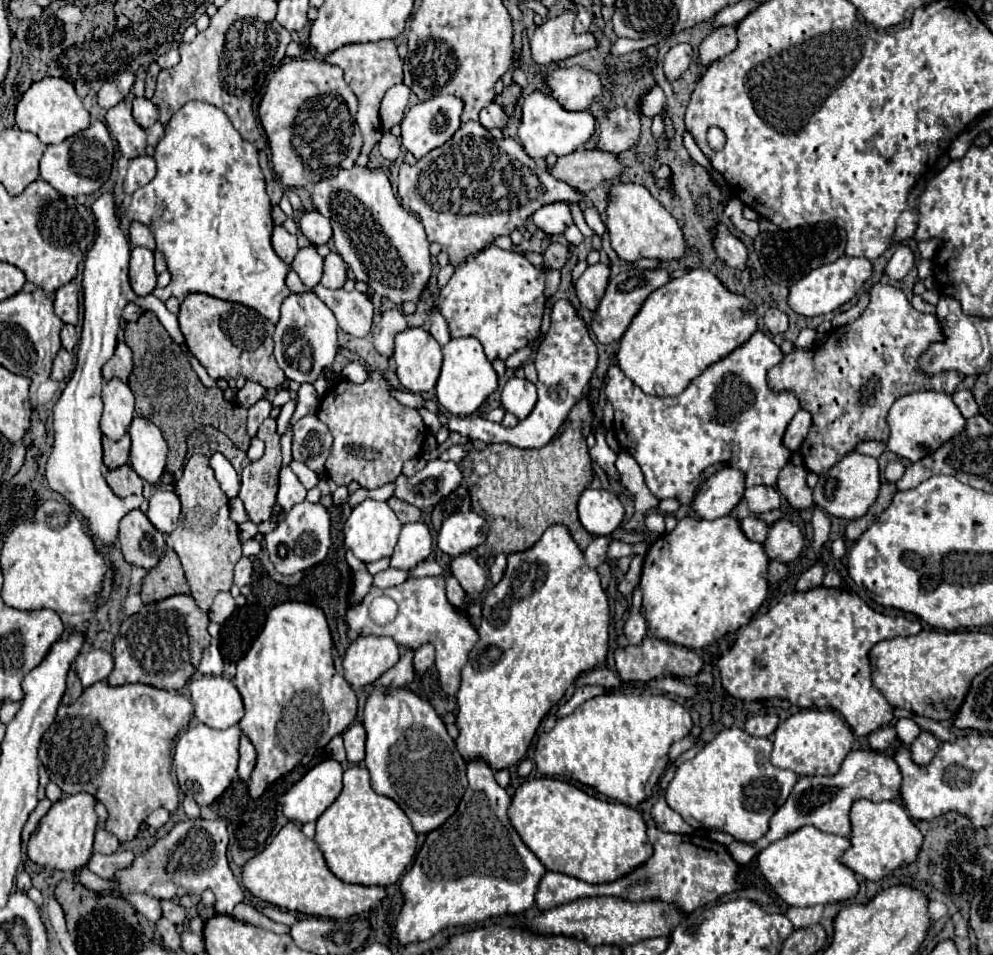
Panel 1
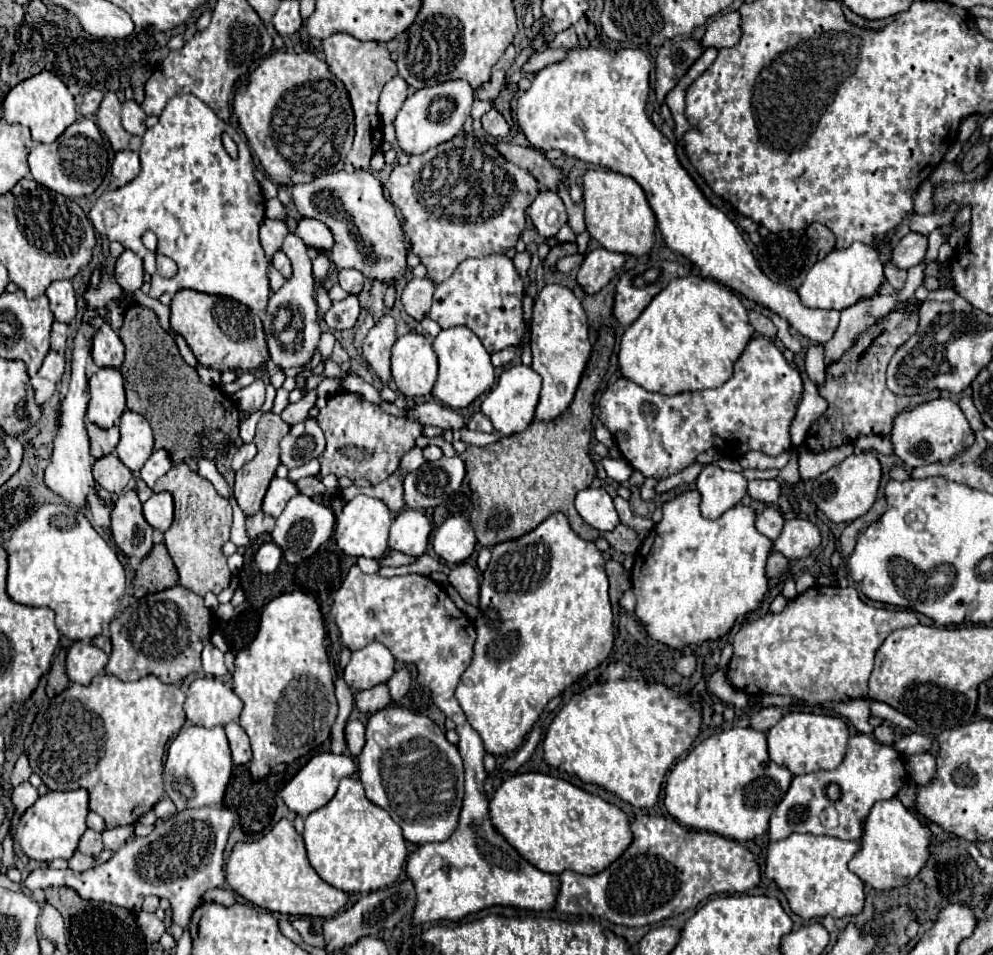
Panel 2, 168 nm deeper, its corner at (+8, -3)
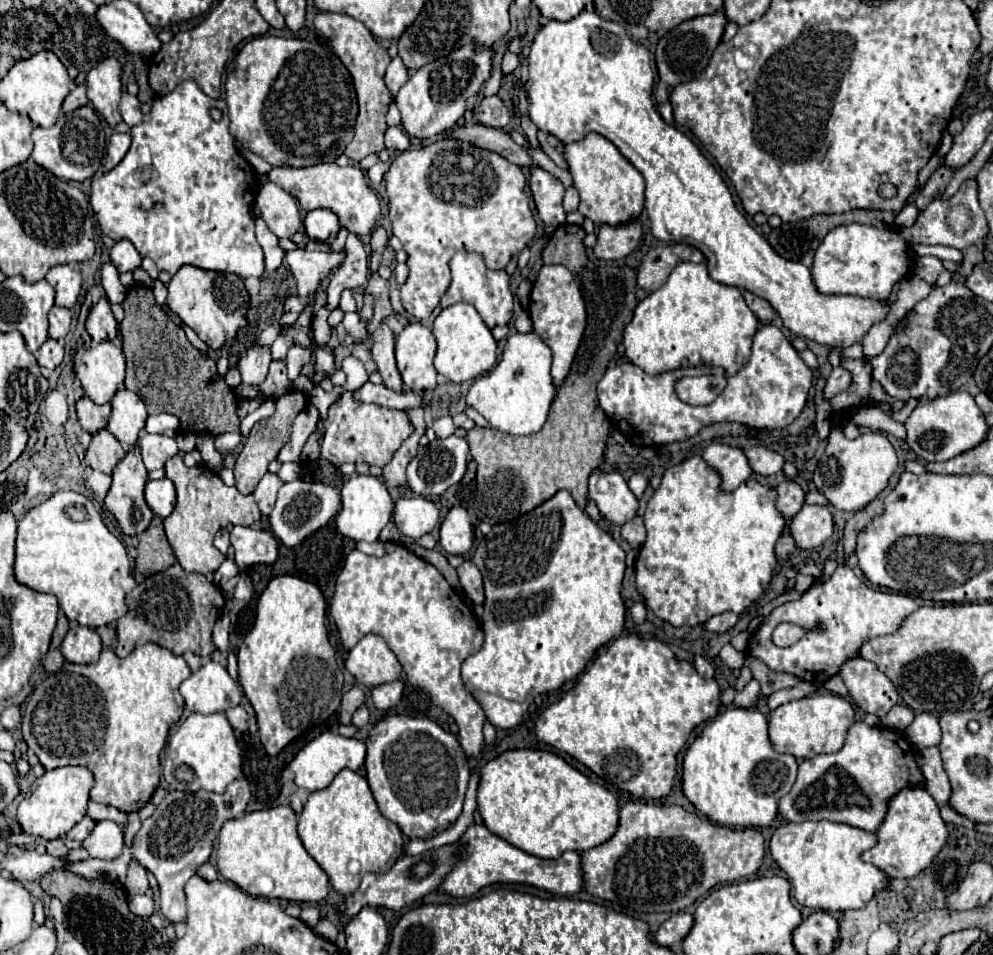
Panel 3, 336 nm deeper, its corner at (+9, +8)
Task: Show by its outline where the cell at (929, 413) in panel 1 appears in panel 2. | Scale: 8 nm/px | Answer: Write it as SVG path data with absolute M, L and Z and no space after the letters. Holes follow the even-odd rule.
M935 399L929 403L917 405L911 411L899 413L893 423L893 431L889 439L893 441L895 455L899 459L903 459L909 467L923 467L931 463L947 465L949 461L955 459L955 455L971 447L971 443L975 441L975 435L955 401Z

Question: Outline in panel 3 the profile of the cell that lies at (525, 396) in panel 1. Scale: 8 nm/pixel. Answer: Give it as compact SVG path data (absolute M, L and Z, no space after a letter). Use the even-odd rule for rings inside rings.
M516 332L508 336L502 360L488 374L474 380L466 396L466 404L478 410L496 430L508 434L534 434L544 426L550 402L556 394L556 386L550 376L550 362L552 352L536 332Z

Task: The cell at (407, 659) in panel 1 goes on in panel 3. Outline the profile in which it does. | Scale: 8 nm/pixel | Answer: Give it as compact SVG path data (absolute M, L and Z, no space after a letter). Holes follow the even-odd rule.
M354 686L352 690L348 690L342 696L342 704L340 704L340 720L344 724L350 724L350 716L354 714L356 708L360 708L366 702L366 692L360 686Z

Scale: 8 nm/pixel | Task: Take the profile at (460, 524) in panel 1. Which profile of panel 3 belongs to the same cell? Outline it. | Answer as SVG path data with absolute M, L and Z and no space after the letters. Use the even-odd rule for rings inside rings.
M454 506L442 526L440 526L440 544L448 554L464 556L474 546L474 524L470 514L462 506Z

